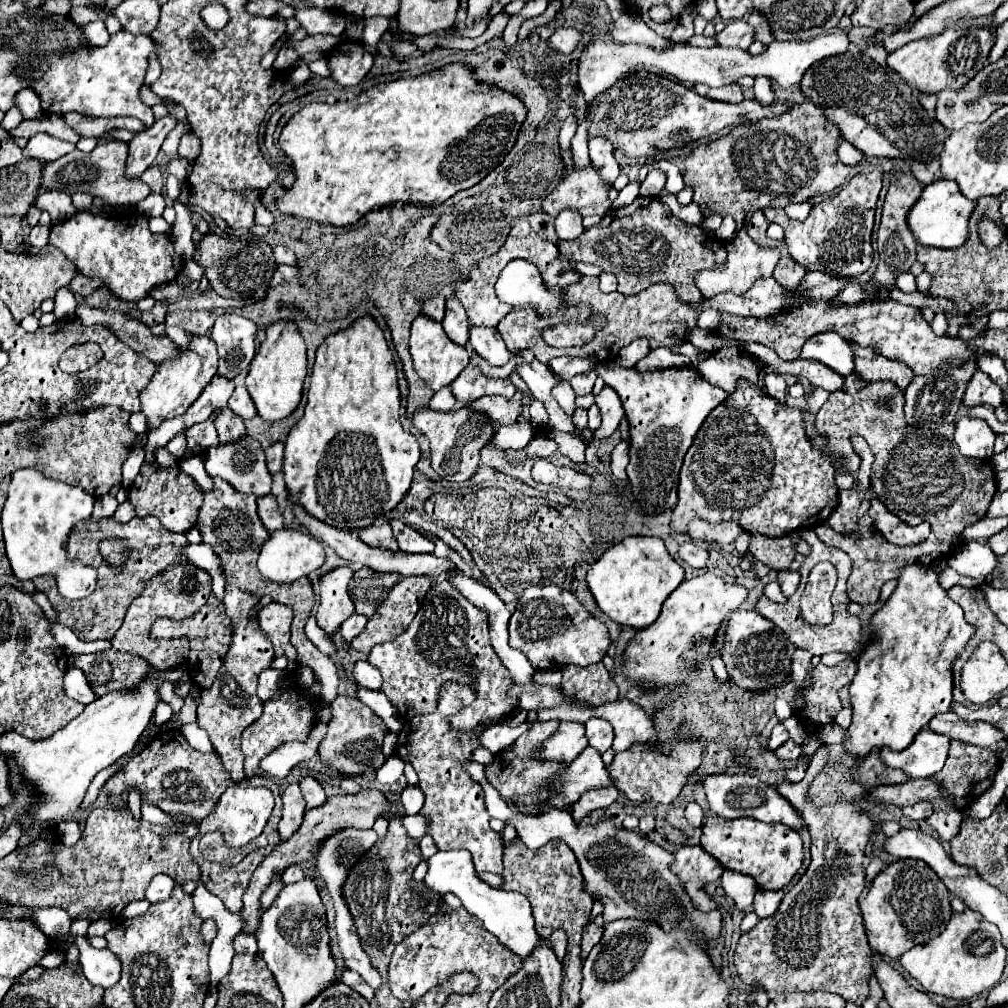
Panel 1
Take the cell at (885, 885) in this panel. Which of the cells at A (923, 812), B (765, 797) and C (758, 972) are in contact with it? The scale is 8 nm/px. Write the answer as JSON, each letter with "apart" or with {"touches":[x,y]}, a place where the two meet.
{"A":"apart","B":"apart","C":{"touches":[864,926]}}

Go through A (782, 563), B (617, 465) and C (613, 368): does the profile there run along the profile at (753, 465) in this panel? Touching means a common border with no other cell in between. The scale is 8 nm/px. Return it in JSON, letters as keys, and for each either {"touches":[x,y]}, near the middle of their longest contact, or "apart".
{"A":{"touches":[768,536]},"B":"apart","C":{"touches":[688,449]}}

